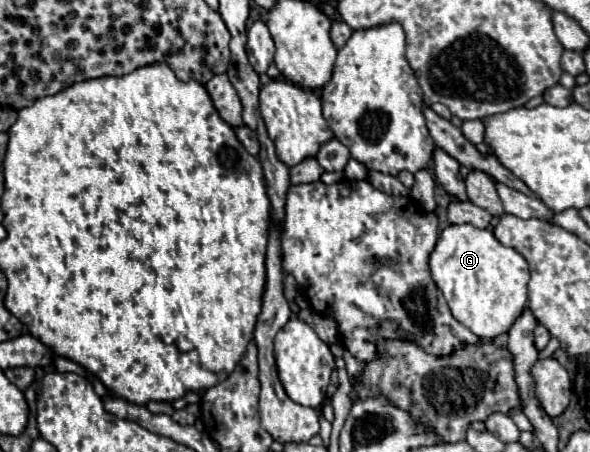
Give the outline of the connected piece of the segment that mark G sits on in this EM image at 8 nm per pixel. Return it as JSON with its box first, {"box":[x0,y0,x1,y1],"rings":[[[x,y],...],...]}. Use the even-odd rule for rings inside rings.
{"box":[429,225,529,339],"rings":[[[449,225],[429,259],[433,281],[441,289],[453,317],[481,339],[495,339],[507,333],[527,307],[529,267],[527,261],[509,247],[503,247],[493,231],[473,225]]]}

